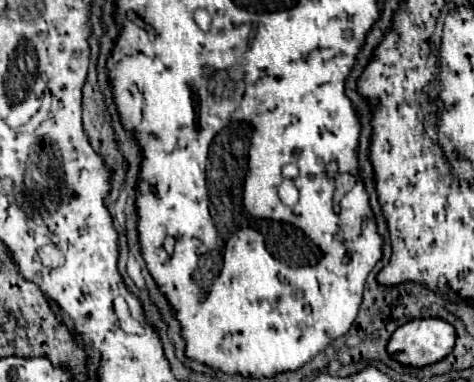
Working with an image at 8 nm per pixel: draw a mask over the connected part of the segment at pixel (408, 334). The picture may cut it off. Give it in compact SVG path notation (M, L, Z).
M419 318L397 328L387 344L389 354L405 366L429 366L455 346L455 328L441 318Z

